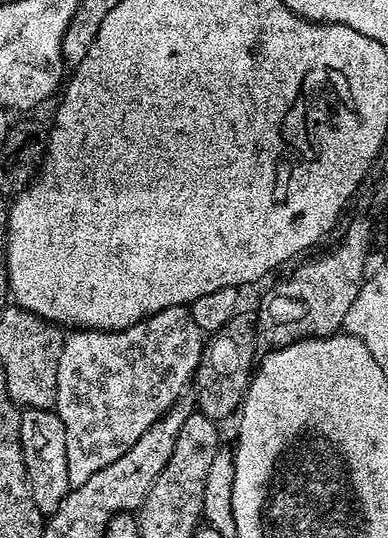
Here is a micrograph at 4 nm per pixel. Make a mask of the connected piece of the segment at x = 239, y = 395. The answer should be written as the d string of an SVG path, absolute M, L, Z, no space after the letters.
M237 312L221 330L215 331L205 341L194 375L194 406L199 413L220 424L223 423L223 418L228 418L231 414L233 417L239 411L248 383L252 381L254 363L258 358L256 350L258 351L256 319L251 314Z

